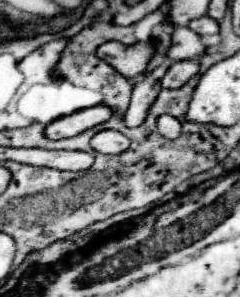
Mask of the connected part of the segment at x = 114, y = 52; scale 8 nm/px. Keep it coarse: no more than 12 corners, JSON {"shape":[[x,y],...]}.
{"shape":[[108,41],[96,51],[126,79],[144,73],[154,53],[150,41]]}

